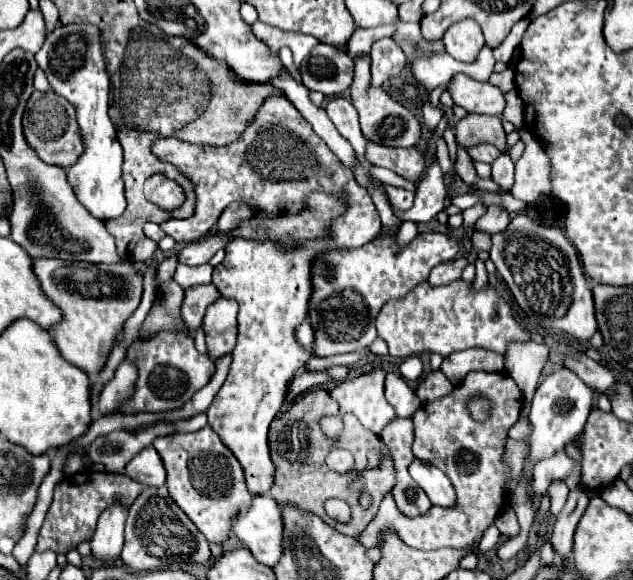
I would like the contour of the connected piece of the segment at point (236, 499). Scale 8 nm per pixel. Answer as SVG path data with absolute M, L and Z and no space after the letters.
M208 425L194 433L176 433L170 437L154 439L154 447L164 459L168 473L166 487L170 497L182 511L186 511L192 523L208 539L208 543L222 545L232 533L232 519L252 505L252 495L246 489L240 461Z

